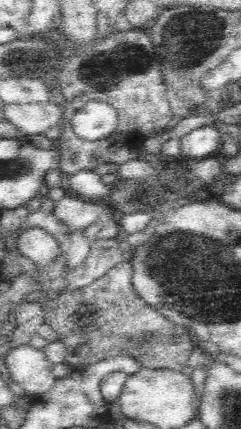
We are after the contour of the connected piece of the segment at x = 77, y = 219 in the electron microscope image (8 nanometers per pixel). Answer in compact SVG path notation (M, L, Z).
M64 197L56 203L52 215L62 221L70 231L84 231L90 225L96 225L96 219L104 213L106 209L96 205L96 203L88 203L88 201L80 201L74 197Z

